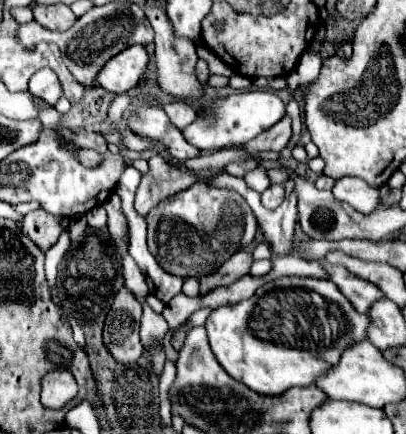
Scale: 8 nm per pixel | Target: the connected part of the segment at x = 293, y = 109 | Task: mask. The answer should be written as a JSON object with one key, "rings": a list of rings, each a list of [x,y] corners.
{"rings":[[[295,98],[289,100],[285,112],[287,112],[287,116],[292,120],[292,129],[295,132],[295,136],[301,134],[301,110],[299,110],[299,104],[297,104]]]}

